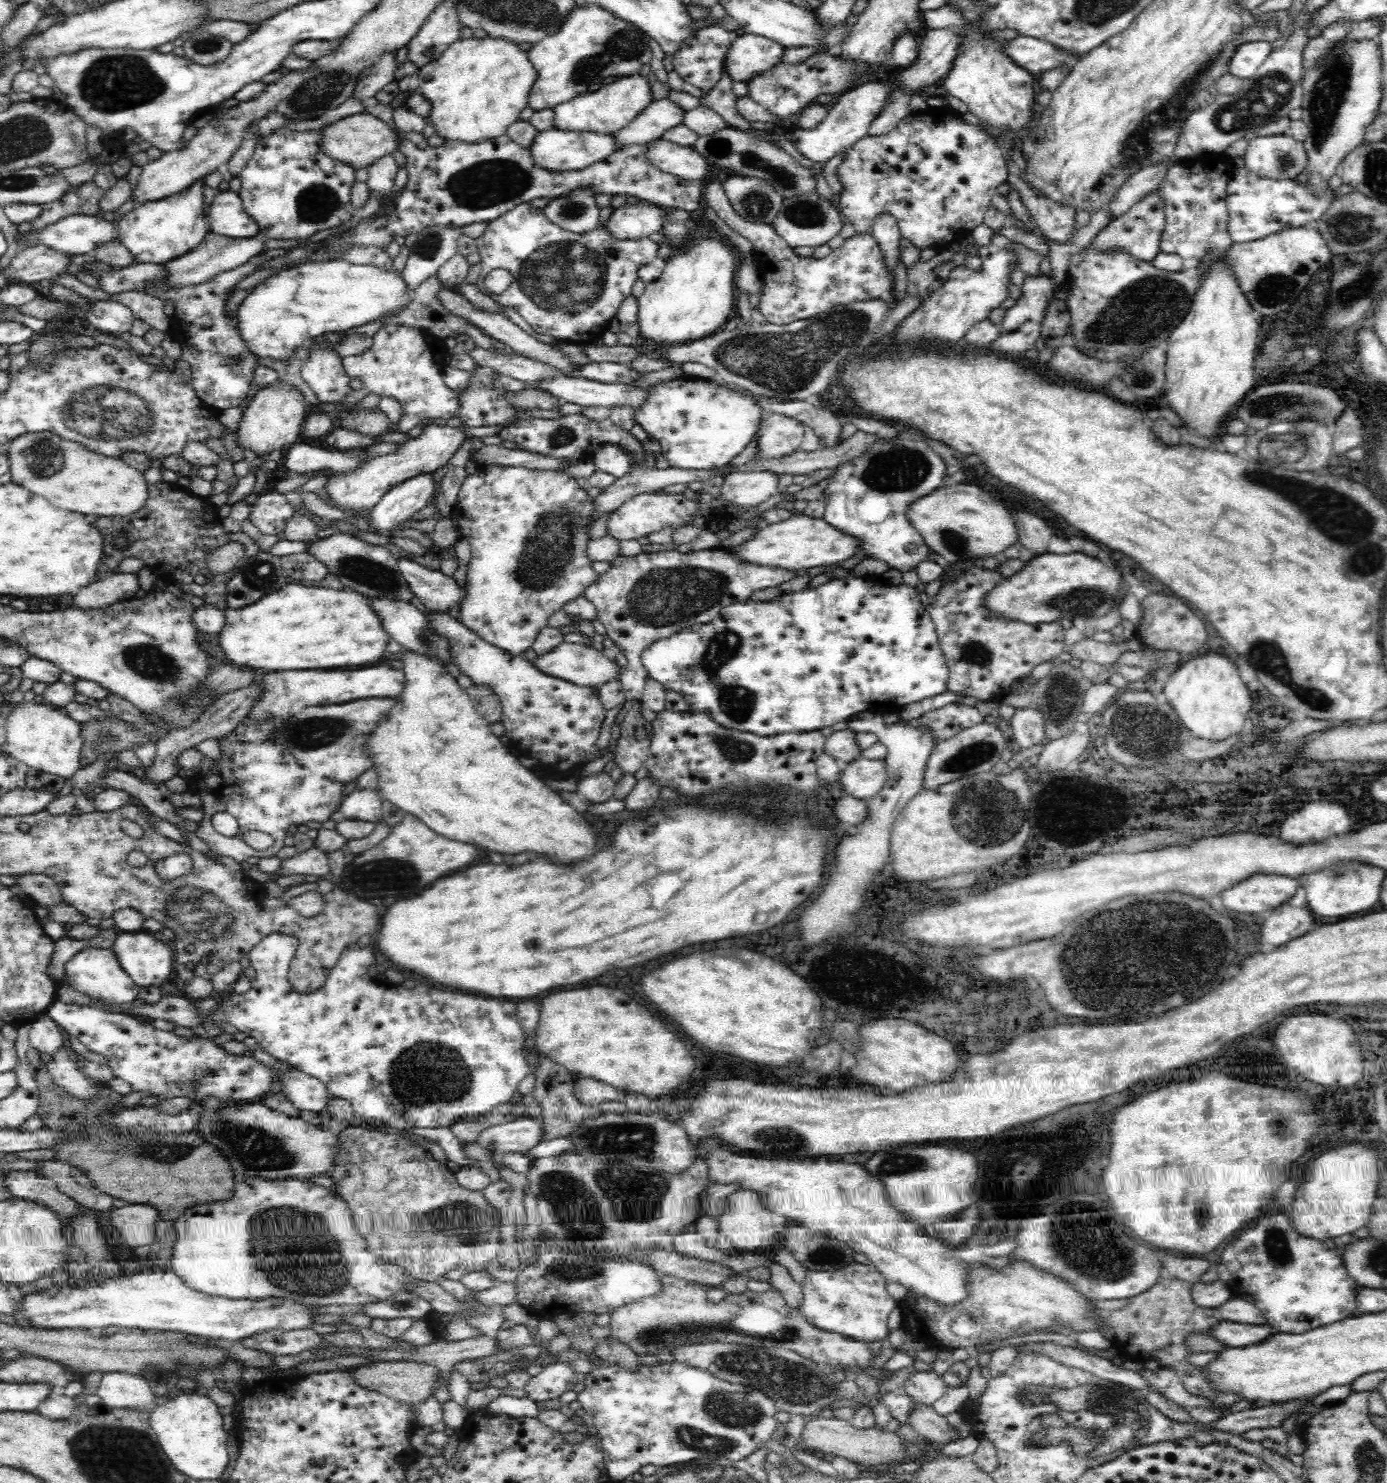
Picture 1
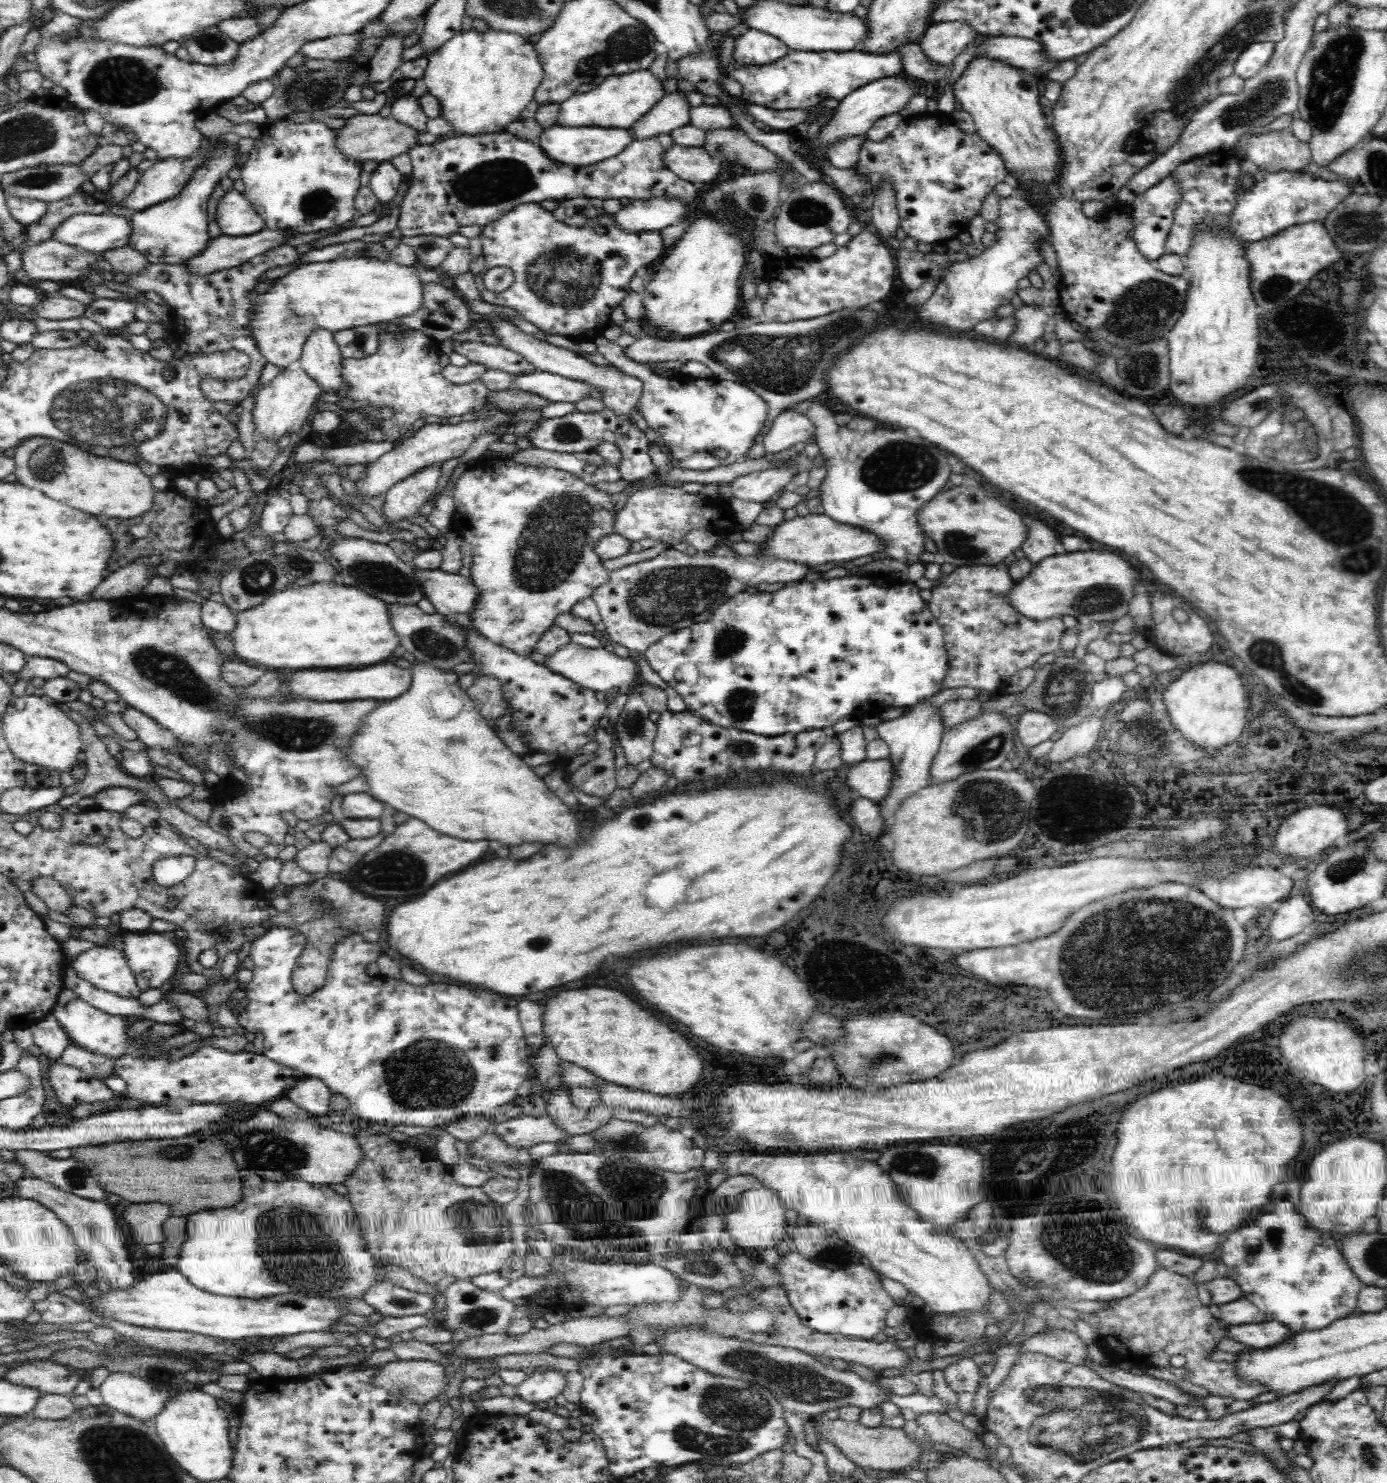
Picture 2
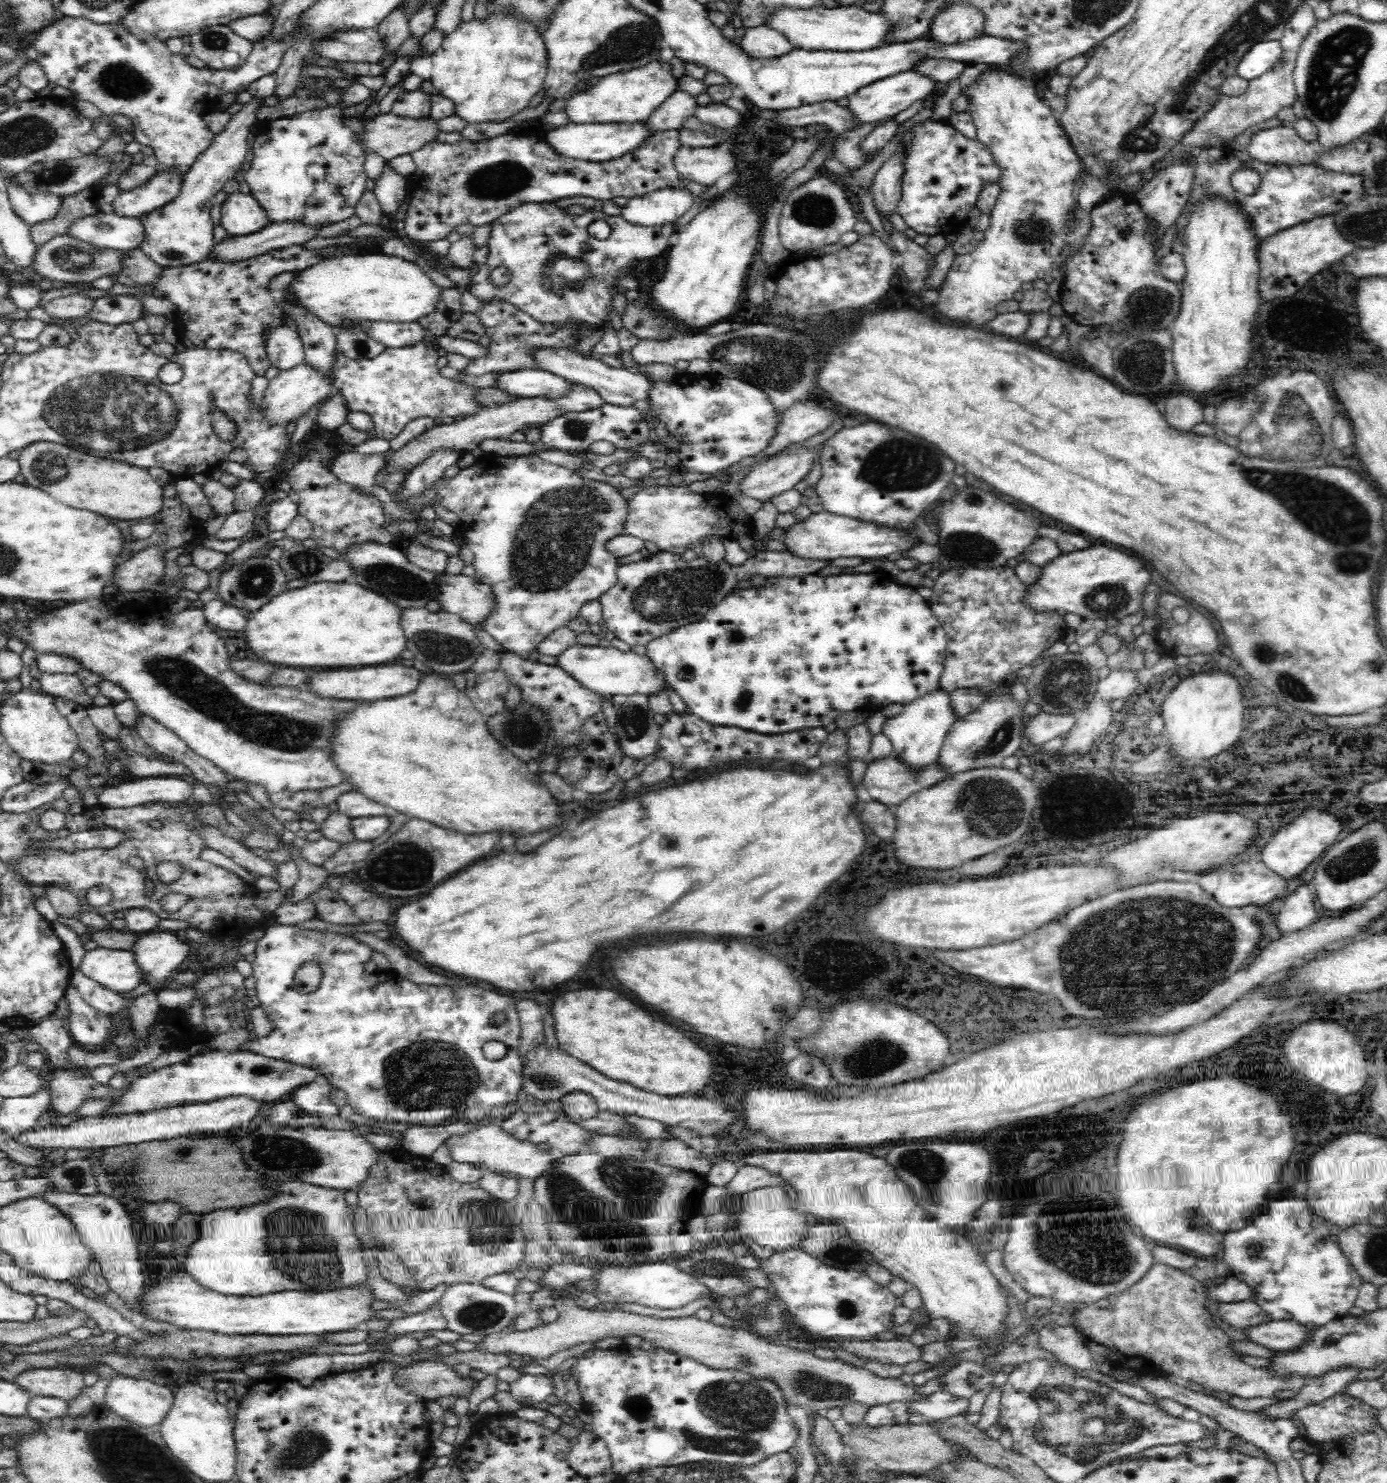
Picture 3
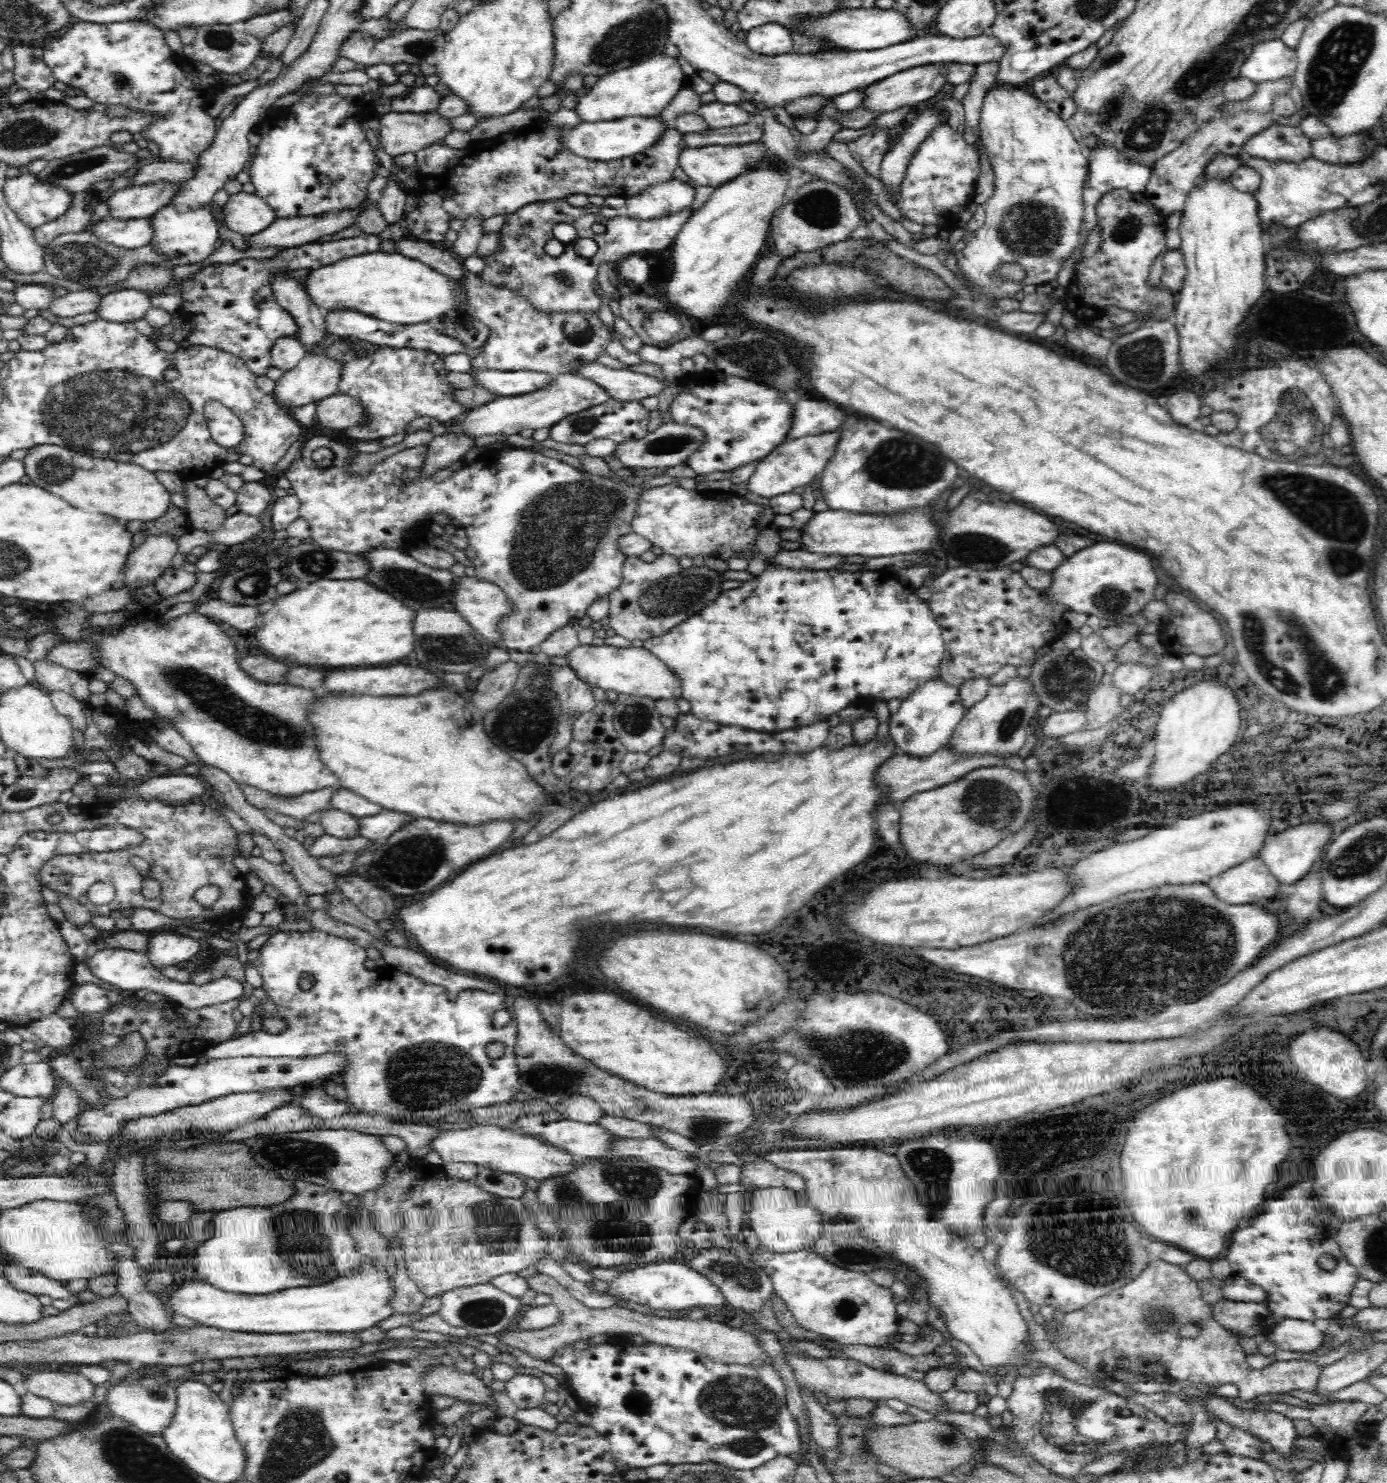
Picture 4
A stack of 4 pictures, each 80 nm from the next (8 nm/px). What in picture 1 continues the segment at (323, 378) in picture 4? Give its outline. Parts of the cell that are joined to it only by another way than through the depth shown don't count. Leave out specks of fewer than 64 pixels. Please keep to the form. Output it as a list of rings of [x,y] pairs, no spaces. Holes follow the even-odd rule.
[[[260,388],[260,392],[250,398],[248,405],[242,411],[241,421],[238,423],[236,443],[242,451],[249,449],[258,458],[279,449],[286,449],[296,443],[301,436],[300,430],[304,422],[304,404],[306,401],[298,389],[274,390]]]

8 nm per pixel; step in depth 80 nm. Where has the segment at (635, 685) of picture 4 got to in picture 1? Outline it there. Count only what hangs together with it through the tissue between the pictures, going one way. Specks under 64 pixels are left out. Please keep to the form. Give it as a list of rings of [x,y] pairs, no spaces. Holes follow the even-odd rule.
[[[558,644],[551,652],[538,655],[531,664],[543,674],[572,682],[575,686],[586,686],[595,690],[608,681],[619,680],[623,674],[623,670],[618,664],[611,662],[594,647],[583,644]]]

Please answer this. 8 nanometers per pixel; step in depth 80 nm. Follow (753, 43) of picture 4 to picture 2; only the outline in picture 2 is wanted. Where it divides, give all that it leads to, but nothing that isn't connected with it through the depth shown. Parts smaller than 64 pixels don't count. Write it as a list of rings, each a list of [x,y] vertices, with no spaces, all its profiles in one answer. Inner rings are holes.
[[[756,29],[735,36],[733,59],[736,65],[764,66],[776,62],[791,51],[780,39]]]

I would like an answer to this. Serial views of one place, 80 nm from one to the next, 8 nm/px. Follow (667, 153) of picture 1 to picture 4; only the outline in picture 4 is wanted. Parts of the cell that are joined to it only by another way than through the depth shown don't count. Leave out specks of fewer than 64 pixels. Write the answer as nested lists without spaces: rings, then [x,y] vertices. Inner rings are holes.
[[[762,142],[744,143],[743,145],[703,146],[702,148],[684,147],[679,152],[678,167],[698,186],[718,186],[721,182],[730,181],[749,170],[749,166],[758,162],[767,149]]]

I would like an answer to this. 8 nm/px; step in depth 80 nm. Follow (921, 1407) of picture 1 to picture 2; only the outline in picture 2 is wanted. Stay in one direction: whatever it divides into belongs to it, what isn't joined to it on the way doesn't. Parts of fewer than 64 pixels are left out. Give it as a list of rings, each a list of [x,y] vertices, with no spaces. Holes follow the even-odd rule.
[[[926,1412],[916,1416],[915,1420],[919,1428],[927,1432],[927,1436],[934,1441],[964,1450],[965,1454],[973,1459],[982,1461],[986,1458],[988,1449],[980,1441],[976,1432],[968,1432],[965,1427],[962,1427],[961,1422],[950,1419],[946,1412],[944,1414]]]

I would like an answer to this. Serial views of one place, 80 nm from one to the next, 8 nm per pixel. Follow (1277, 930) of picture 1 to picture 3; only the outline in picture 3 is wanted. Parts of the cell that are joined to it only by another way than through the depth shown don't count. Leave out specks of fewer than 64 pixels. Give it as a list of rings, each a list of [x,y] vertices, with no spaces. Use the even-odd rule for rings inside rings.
[[[1304,884],[1300,888],[1296,888],[1296,892],[1290,894],[1284,900],[1278,916],[1275,916],[1275,924],[1280,936],[1283,937],[1284,935],[1302,930],[1308,924],[1316,922],[1316,908],[1318,908],[1318,905],[1315,902],[1314,896],[1313,890],[1308,890],[1308,886]]]

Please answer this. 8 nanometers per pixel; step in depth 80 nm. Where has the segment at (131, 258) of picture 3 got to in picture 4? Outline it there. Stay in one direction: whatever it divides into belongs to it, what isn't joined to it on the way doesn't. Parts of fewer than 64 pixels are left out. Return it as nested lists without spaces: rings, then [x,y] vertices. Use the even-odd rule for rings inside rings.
[[[136,264],[128,270],[128,276],[120,288],[136,288],[136,290],[162,290],[172,282],[172,266],[162,264]]]

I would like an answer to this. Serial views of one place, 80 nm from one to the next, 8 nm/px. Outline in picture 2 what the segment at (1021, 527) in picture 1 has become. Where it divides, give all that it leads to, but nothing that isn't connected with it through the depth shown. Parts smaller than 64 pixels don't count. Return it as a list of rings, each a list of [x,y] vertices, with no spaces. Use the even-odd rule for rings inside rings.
[[[1034,520],[1028,524],[1028,534],[1020,548],[1022,548],[1022,552],[1025,552],[1025,557],[1036,564],[1040,560],[1044,560],[1046,556],[1055,554],[1055,542],[1054,531],[1050,530],[1048,526],[1044,526],[1042,522]]]

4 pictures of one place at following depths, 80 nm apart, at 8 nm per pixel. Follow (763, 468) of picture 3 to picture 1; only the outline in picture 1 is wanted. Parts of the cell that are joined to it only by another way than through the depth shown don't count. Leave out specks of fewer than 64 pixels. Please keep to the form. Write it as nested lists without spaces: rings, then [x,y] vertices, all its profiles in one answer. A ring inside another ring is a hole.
[[[733,471],[723,477],[716,500],[745,508],[757,507],[778,491],[777,486],[778,479],[770,471]]]

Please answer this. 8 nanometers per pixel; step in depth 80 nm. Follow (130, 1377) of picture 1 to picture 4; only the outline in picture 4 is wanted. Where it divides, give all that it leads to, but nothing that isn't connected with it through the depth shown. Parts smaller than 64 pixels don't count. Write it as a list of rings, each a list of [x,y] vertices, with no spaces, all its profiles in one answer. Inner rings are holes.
[[[142,1377],[127,1381],[121,1378],[107,1392],[105,1404],[112,1415],[133,1424],[145,1433],[153,1434],[162,1432],[172,1421],[175,1414],[176,1391],[162,1379]]]

